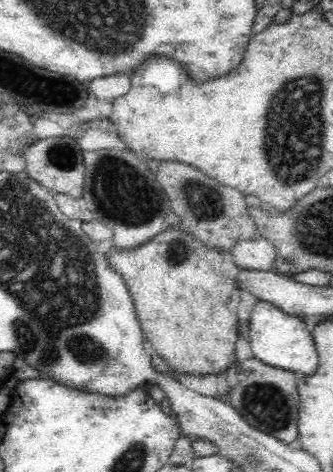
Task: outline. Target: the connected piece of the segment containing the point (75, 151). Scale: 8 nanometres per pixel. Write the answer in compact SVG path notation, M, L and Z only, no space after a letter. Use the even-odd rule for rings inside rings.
M51 137L37 139L23 149L23 160L26 161L27 175L40 183L53 195L64 194L79 200L84 191L85 164L83 151L73 138Z

